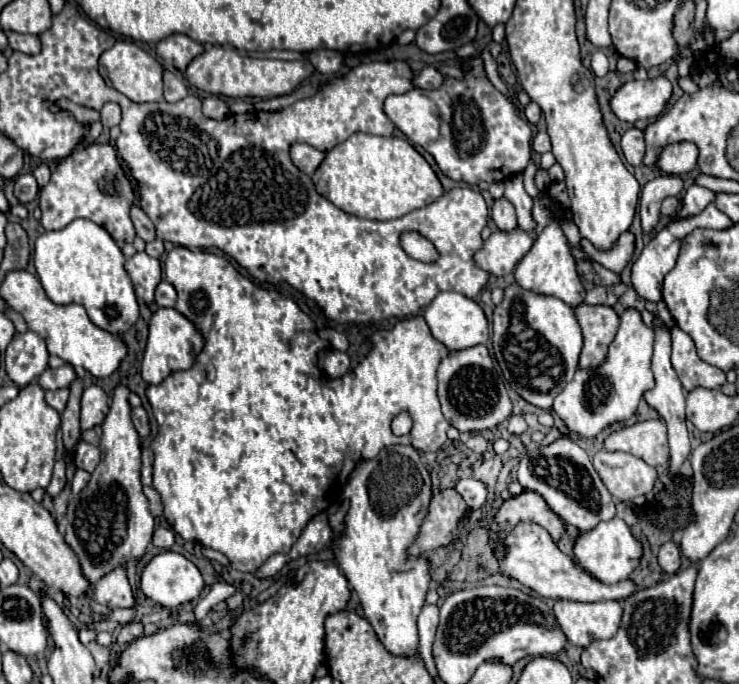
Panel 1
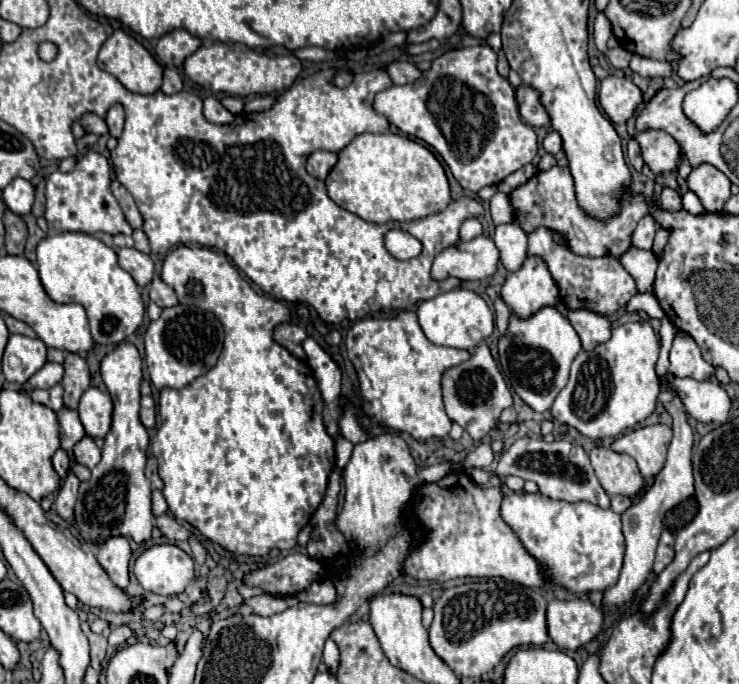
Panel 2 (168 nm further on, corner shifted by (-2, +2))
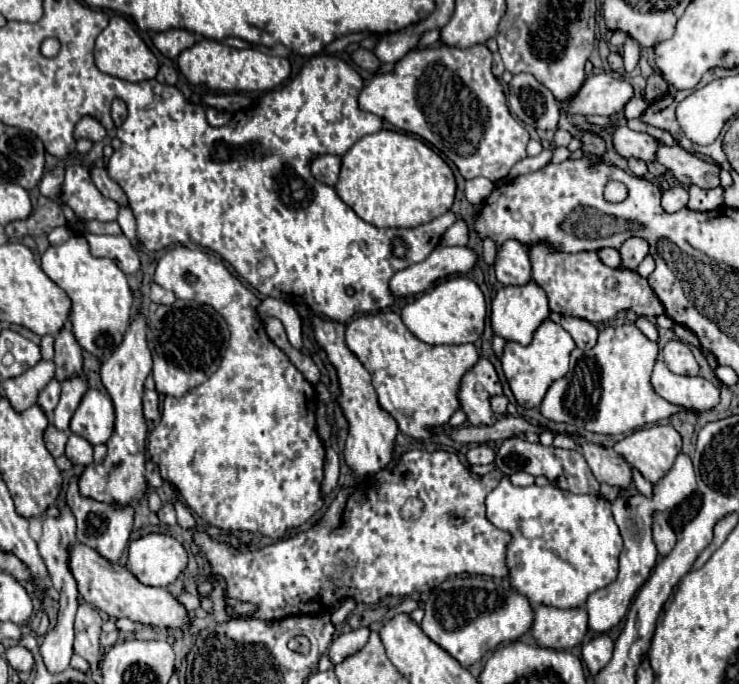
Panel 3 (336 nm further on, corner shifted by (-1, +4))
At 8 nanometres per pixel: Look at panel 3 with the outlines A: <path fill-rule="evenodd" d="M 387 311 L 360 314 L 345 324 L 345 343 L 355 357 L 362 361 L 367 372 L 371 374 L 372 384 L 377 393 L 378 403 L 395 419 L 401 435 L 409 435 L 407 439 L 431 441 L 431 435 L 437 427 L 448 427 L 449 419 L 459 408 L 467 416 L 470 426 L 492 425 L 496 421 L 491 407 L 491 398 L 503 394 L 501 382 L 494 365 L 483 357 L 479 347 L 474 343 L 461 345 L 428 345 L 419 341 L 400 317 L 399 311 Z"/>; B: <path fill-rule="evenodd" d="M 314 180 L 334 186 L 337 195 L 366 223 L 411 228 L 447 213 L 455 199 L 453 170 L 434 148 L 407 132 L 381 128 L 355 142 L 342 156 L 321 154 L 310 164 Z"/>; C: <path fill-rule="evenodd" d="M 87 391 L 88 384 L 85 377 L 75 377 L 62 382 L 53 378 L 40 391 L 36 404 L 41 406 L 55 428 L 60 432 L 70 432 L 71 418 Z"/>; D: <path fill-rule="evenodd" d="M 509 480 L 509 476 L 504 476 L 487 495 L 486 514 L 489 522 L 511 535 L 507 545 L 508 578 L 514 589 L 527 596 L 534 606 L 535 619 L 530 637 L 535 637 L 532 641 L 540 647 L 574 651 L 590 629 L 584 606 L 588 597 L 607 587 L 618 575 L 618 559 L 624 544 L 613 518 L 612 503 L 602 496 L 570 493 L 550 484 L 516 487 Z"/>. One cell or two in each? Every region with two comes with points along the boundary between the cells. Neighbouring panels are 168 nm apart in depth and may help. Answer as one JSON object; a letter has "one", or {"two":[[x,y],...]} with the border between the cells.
{"A":{"two":[[480,354],[459,381],[456,397],[460,407]]},"B":{"two":[[342,156],[340,169],[334,185]]},"C":{"two":[[60,382],[59,399],[53,409],[51,420]]},"D":{"two":[[534,606],[539,603],[551,604],[559,608],[584,606]]}}

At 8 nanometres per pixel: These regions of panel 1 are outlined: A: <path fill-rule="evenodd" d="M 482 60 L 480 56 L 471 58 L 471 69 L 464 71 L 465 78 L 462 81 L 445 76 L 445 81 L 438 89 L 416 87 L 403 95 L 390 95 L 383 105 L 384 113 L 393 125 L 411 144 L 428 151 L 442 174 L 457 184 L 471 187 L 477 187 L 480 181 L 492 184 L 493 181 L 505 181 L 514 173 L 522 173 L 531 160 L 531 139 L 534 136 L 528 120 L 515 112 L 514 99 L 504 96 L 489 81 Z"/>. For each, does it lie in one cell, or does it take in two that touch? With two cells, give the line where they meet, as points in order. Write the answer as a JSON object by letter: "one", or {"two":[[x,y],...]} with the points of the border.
{"A":"one"}

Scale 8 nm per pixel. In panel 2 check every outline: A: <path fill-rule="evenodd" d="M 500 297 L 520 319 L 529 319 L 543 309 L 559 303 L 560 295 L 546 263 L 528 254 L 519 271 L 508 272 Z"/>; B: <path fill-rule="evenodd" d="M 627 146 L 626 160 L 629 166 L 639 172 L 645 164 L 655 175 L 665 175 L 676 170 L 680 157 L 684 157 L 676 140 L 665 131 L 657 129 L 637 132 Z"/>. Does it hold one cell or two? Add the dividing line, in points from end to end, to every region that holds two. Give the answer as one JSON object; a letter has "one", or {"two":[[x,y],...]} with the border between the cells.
{"A":"one","B":{"two":[[633,137],[639,150],[645,163]]}}

